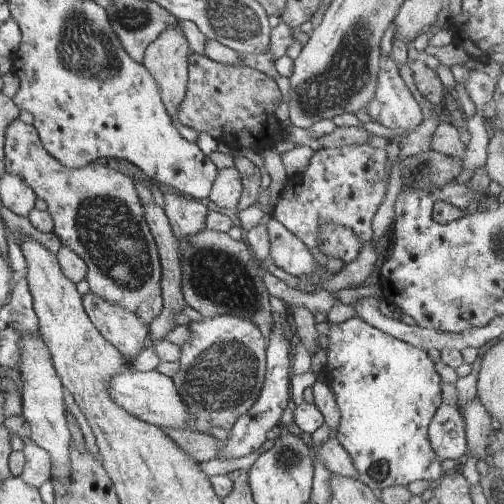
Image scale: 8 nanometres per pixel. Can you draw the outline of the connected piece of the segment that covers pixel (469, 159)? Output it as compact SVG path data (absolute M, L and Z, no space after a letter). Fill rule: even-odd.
M483 106L476 107L477 111L474 116L466 119L467 130L470 133L470 141L466 146L466 156L464 158L463 167L470 168L475 171L481 166L485 166L487 161L487 146L489 145L488 134L486 133L486 128L484 127L485 118L483 114Z

